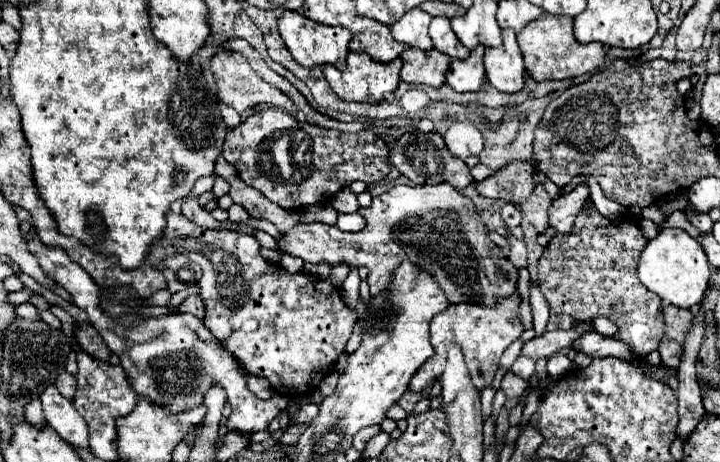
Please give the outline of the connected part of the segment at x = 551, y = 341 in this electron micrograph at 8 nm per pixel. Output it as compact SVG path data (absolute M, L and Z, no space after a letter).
M581 323L579 327L575 329L569 329L569 331L549 331L549 333L543 333L541 337L535 337L531 341L527 341L521 349L521 355L523 357L529 357L533 361L537 359L547 359L551 355L555 355L559 349L565 349L573 343L573 339L577 339L581 333L585 331L591 331L593 327L589 323Z

